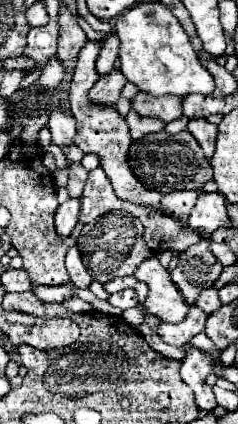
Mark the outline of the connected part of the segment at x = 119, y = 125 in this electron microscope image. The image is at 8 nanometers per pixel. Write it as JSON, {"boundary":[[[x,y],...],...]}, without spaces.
{"boundary":[[[88,41],[84,45],[84,49],[80,51],[80,57],[78,57],[78,65],[74,69],[74,79],[72,79],[72,85],[70,85],[70,109],[72,109],[72,115],[76,117],[76,125],[78,125],[78,133],[74,137],[74,143],[82,149],[82,153],[94,153],[100,157],[100,167],[106,171],[106,177],[110,179],[112,187],[114,187],[114,193],[124,199],[124,201],[130,201],[130,203],[136,203],[136,205],[142,205],[142,207],[152,207],[152,209],[160,209],[162,213],[166,215],[172,215],[172,217],[178,217],[182,221],[182,225],[186,225],[186,217],[190,213],[190,209],[194,207],[198,195],[202,191],[174,191],[174,193],[168,193],[168,195],[162,195],[158,191],[150,191],[146,189],[138,177],[134,177],[134,173],[130,173],[130,165],[128,165],[128,149],[130,149],[130,131],[128,131],[128,125],[126,121],[120,117],[120,113],[116,111],[116,107],[110,107],[110,105],[102,105],[102,103],[94,103],[90,101],[88,97],[88,91],[94,87],[94,81],[98,81],[98,73],[96,73],[96,57],[98,57],[98,51],[100,51],[100,43],[94,43],[94,41]]]}

